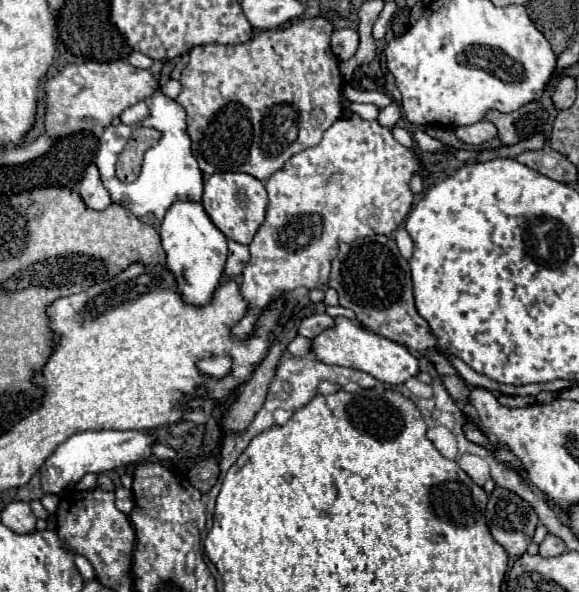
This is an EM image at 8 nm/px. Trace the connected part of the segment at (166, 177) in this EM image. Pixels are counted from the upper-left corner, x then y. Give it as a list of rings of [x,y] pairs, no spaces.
[[[156,89],[154,95],[146,97],[144,103],[148,105],[150,115],[144,121],[140,121],[138,125],[154,127],[156,131],[162,133],[162,137],[156,145],[146,149],[142,171],[140,171],[138,179],[132,183],[124,183],[116,177],[116,169],[114,169],[118,155],[126,147],[126,143],[136,127],[130,127],[124,123],[120,123],[118,127],[110,125],[104,131],[104,135],[100,137],[96,165],[100,171],[100,179],[102,179],[104,187],[108,189],[112,201],[128,207],[142,223],[158,227],[162,223],[162,217],[166,215],[166,209],[170,209],[170,205],[174,205],[174,201],[200,201],[202,199],[202,171],[190,151],[190,135],[186,133],[186,111],[182,109],[182,105],[178,105],[174,99],[166,97],[160,89]]]

